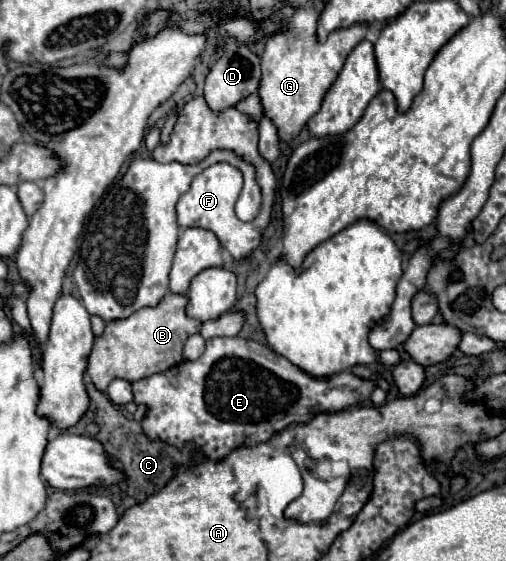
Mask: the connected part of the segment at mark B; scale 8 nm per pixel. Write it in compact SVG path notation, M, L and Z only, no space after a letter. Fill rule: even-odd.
M168 293L156 307L144 307L126 319L108 321L104 333L96 337L88 359L88 375L94 387L106 393L112 379L126 379L132 383L180 365L186 339L200 329L200 321L188 319L188 315L184 315L184 307L184 295Z

